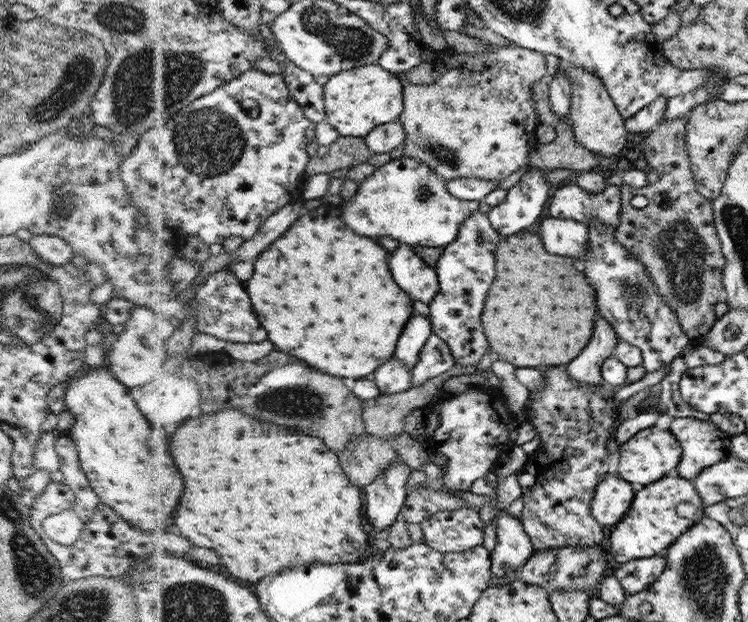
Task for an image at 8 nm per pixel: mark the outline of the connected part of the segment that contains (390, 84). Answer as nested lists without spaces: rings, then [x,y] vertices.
[[[380,63],[338,73],[325,86],[328,121],[344,136],[367,137],[377,126],[400,120],[404,83]]]

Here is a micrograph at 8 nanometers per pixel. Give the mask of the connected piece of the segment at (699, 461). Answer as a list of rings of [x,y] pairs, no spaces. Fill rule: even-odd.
[[[678,418],[673,420],[669,431],[677,437],[683,448],[681,462],[675,468],[678,476],[696,479],[706,467],[730,458],[732,436],[713,422]]]

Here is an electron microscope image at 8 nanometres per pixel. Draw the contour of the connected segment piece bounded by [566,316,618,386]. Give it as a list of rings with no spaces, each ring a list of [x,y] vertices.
[[[598,316],[598,332],[594,332],[594,340],[590,340],[590,348],[578,356],[578,360],[571,360],[566,370],[581,385],[606,385],[602,378],[601,366],[618,344],[615,328],[610,326],[602,316]]]

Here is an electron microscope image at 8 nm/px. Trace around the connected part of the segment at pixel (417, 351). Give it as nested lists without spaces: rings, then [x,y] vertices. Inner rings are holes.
[[[416,314],[406,324],[406,330],[398,346],[398,358],[402,359],[407,367],[413,368],[432,334],[431,320],[428,316]]]

